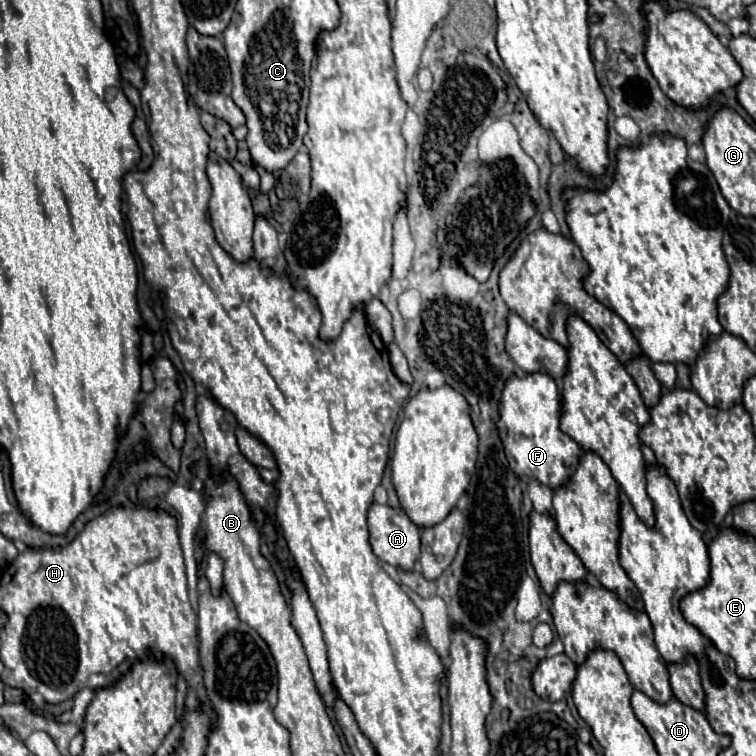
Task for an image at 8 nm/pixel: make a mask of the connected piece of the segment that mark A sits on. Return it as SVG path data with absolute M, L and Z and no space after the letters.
M372 503L366 519L374 555L406 571L414 569L420 551L420 531L408 515L390 505Z

